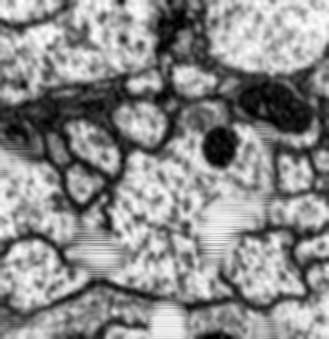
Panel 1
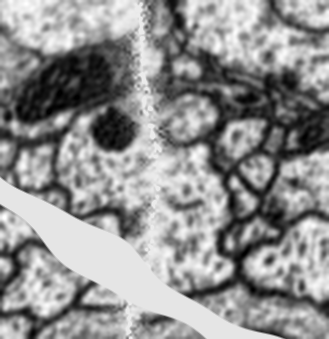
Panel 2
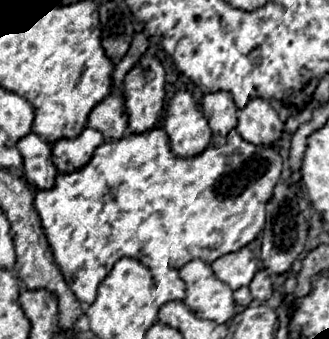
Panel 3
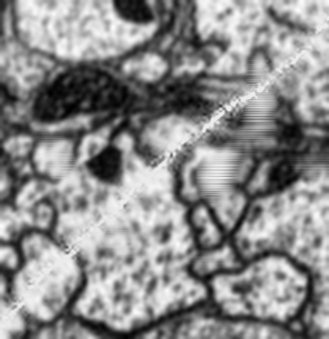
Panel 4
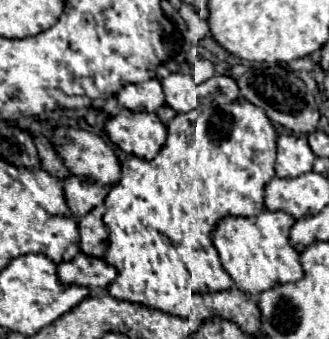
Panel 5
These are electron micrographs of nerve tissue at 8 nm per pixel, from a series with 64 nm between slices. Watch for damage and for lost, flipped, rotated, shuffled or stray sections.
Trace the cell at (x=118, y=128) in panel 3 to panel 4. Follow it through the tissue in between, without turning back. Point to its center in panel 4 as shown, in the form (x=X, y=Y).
(x=226, y=205)

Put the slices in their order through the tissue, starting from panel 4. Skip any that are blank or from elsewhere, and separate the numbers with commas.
4, 2, 1, 5, 3

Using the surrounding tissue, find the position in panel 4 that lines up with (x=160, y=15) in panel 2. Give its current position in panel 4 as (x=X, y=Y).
(x=165, y=22)

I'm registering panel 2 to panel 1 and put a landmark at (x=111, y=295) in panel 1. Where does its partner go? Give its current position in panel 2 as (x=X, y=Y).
(x=225, y=294)

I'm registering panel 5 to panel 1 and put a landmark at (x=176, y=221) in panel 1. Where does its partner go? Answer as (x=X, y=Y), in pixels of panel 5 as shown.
(x=171, y=235)

